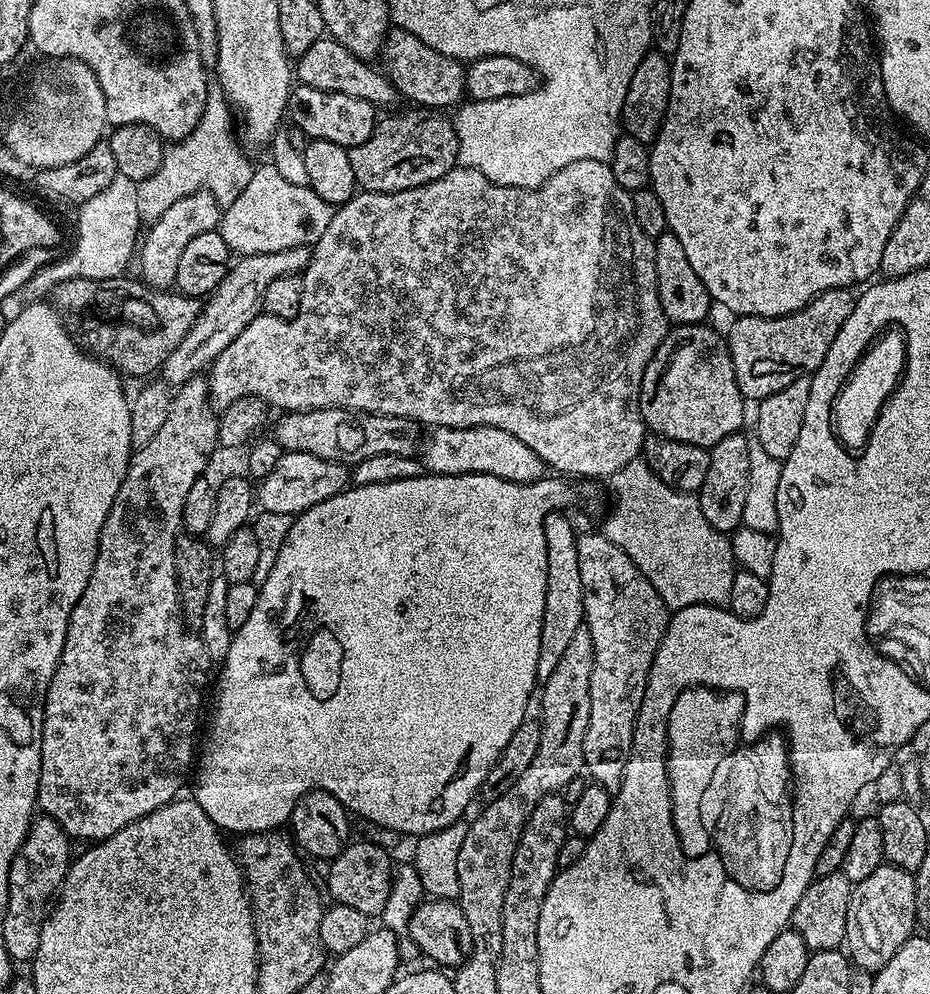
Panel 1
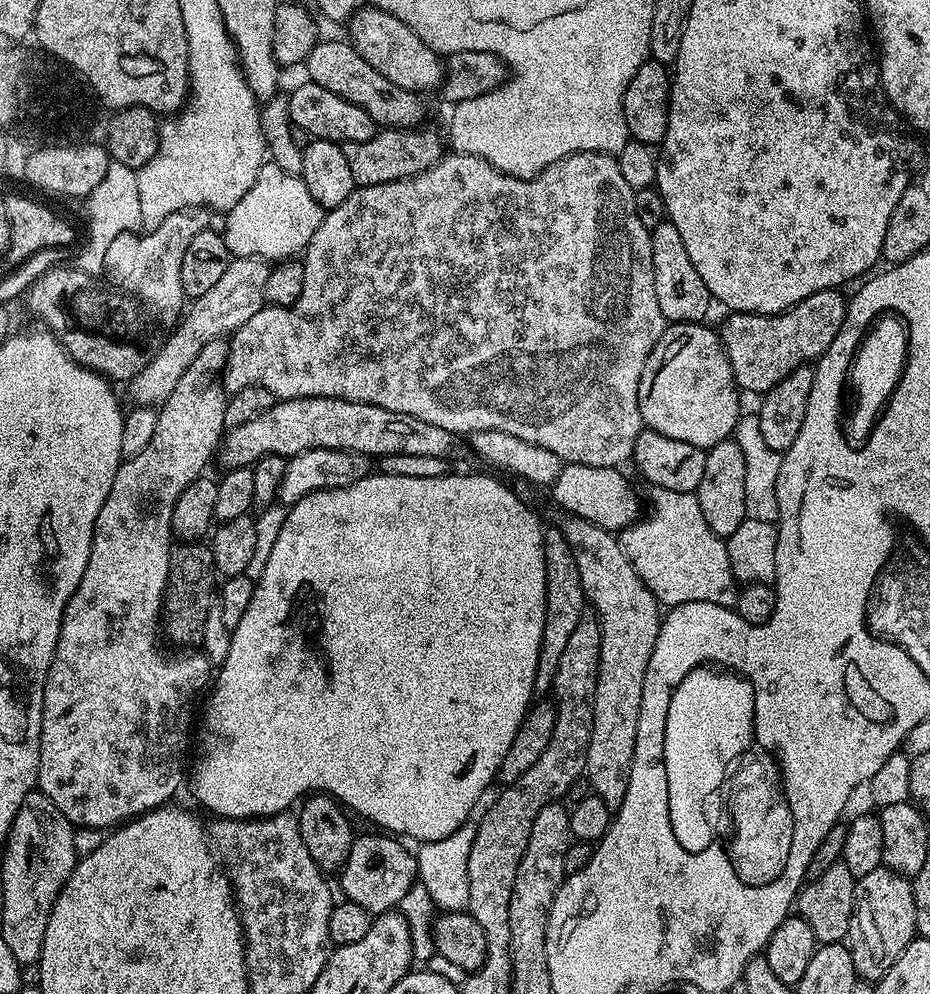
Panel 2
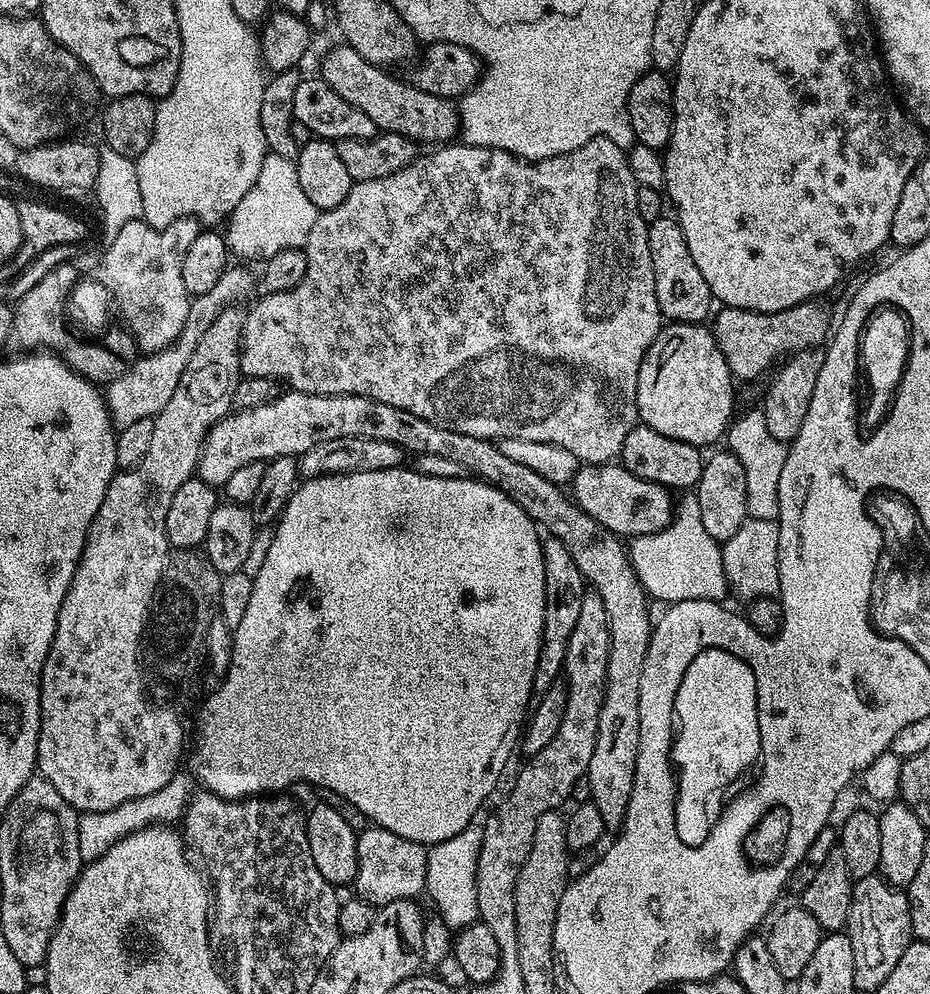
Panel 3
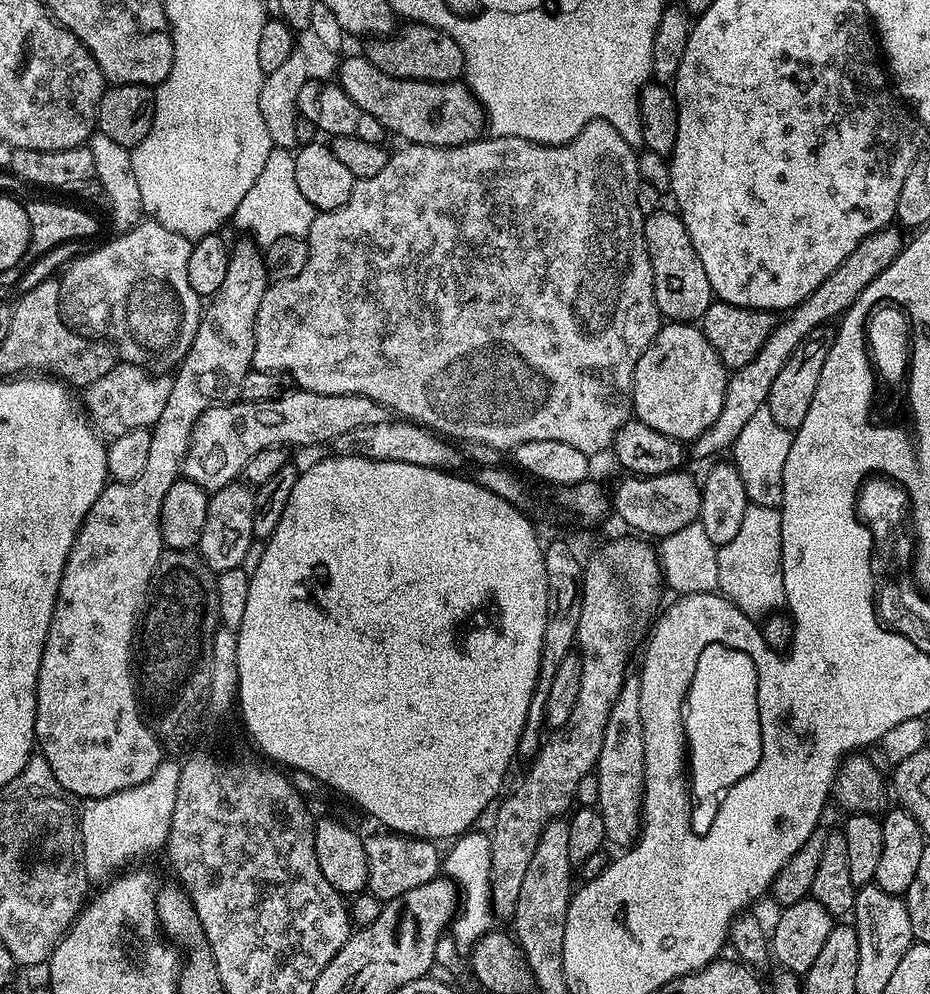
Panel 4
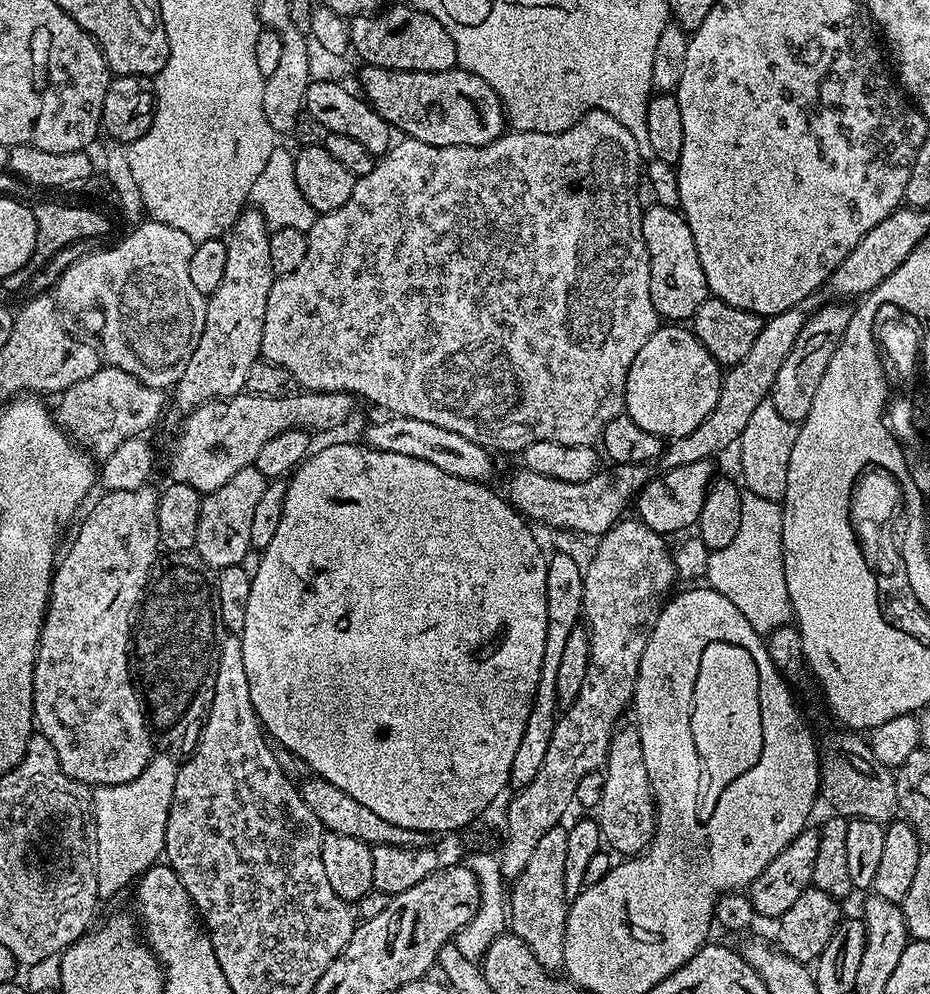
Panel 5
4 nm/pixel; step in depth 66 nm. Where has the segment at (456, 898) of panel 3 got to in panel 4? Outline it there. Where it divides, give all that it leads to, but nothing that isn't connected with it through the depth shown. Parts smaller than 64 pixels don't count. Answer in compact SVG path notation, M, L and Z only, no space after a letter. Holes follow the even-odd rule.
M469 830L463 836L457 836L447 845L442 856L442 872L447 879L453 880L462 889L458 900L458 911L452 918L450 934L443 934L434 946L436 963L451 968L459 969L460 948L470 950L486 933L493 931L494 917L492 903L490 902L490 846L491 835L487 831L476 832Z

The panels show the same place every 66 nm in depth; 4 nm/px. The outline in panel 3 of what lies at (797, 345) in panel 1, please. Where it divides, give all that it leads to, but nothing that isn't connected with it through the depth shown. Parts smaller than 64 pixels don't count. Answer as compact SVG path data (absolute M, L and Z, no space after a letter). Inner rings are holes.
M813 298L777 312L721 307L721 312L715 313L716 321L715 316L711 321L710 331L718 342L718 350L722 350L722 358L726 358L726 366L730 366L733 377L737 381L756 380L772 363L775 365L781 358L823 345L829 339L830 324L828 328L828 308L820 303L824 302Z

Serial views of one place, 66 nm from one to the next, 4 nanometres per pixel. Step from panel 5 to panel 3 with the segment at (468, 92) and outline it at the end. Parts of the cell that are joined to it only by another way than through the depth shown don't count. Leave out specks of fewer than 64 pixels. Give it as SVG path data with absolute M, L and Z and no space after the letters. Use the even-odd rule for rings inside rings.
M341 43L324 56L318 76L326 82L326 86L330 86L330 90L346 98L350 106L368 115L370 122L374 122L380 132L393 132L421 145L432 144L428 146L455 141L460 130L457 105L449 97L430 94L407 79L399 80L388 72L391 71L362 58L362 54L358 54L358 50L354 50L349 44Z

